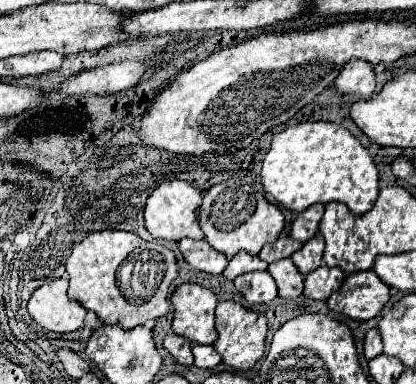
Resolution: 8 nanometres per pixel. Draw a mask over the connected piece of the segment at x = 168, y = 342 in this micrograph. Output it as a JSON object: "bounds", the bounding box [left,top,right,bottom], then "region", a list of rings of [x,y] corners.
{"bounds":[163,334,193,366],"region":[[[169,334],[163,342],[165,350],[183,366],[191,366],[193,364],[193,354],[191,354],[191,342],[183,336],[177,334]]]}

